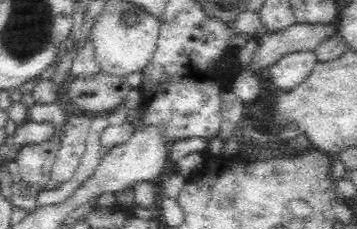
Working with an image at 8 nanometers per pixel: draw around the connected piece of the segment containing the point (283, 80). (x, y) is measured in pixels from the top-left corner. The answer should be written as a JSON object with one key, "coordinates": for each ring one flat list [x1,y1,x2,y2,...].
{"coordinates":[[294,51,274,61,268,67,268,73,274,85,285,90,302,82,302,79,312,71,316,62,316,58,310,54,310,51]]}

